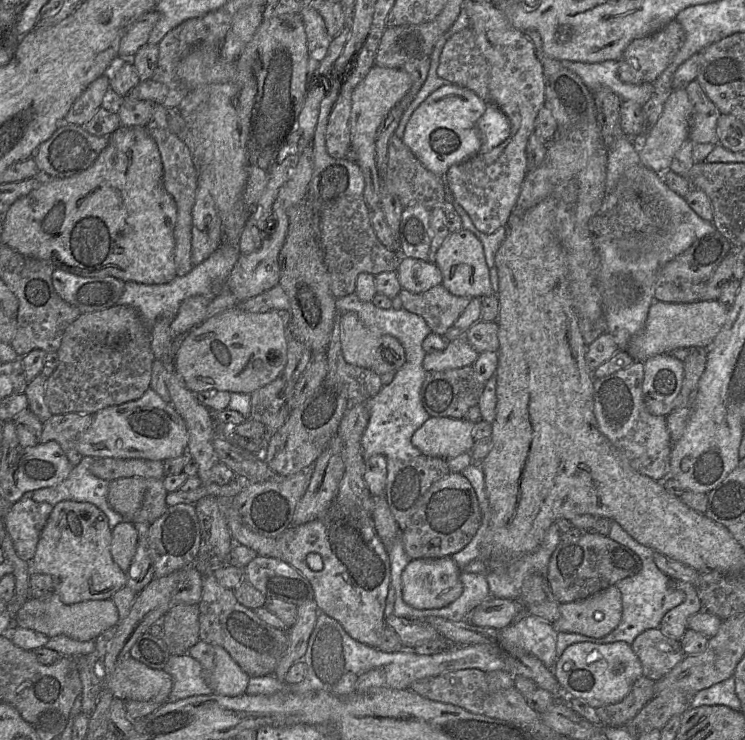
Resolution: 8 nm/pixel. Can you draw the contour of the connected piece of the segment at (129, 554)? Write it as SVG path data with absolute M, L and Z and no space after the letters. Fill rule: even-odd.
M123 521L112 529L111 555L123 572L127 572L136 552L138 532L134 524Z

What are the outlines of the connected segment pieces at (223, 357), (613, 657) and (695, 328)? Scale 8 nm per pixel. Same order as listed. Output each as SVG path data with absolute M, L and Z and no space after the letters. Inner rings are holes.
M235 306L206 318L182 336L175 351L175 371L194 394L218 390L251 395L283 373L288 338L284 314L252 313Z
M582 642L565 649L553 667L553 674L568 698L577 698L598 708L622 701L635 681L643 676L643 668L632 646L625 642Z
M718 299L694 303L654 301L643 329L631 338L625 350L635 361L646 361L680 348L708 348L727 321L728 312Z

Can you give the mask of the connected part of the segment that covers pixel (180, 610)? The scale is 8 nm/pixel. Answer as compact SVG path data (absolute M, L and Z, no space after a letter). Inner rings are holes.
M172 604L162 621L163 640L171 655L184 655L199 640L199 605Z

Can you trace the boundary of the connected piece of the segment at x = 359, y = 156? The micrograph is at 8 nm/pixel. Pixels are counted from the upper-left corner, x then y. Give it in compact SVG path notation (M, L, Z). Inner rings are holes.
M376 64L352 93L350 113L350 151L353 161L360 167L365 181L364 200L371 210L380 206L380 176L376 164L376 132L388 112L406 95L411 86L409 74L400 68L385 68Z

